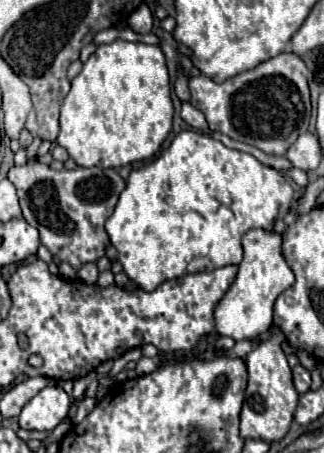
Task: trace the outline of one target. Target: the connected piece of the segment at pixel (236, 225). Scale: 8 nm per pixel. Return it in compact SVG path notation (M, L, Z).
M181 131L155 161L131 171L127 187L121 191L117 207L107 219L105 229L113 247L117 249L117 259L123 265L127 277L137 287L153 291L153 287L161 285L163 281L177 279L181 275L212 271L231 263L241 263L241 239L245 231L257 227L271 229L281 213L281 207L285 207L287 213L291 201L291 183L273 167L259 163L249 153L229 149L209 135Z

